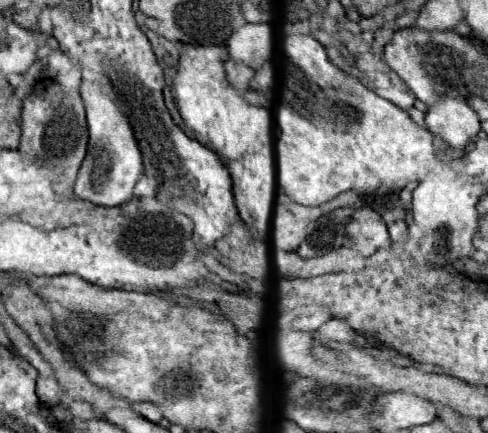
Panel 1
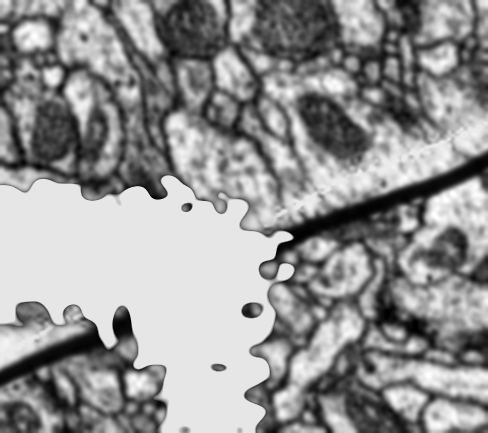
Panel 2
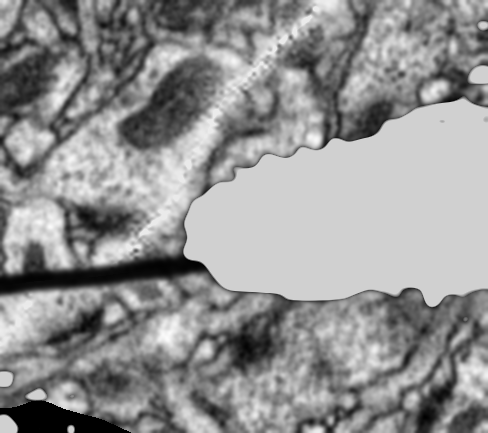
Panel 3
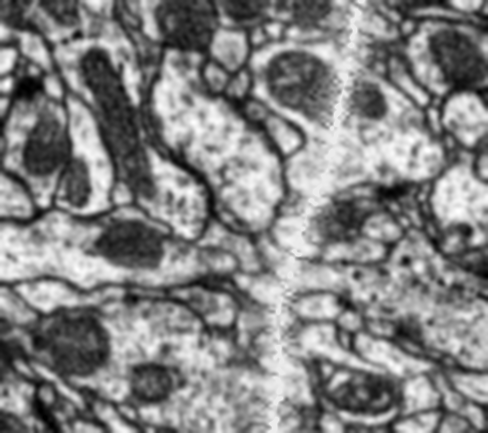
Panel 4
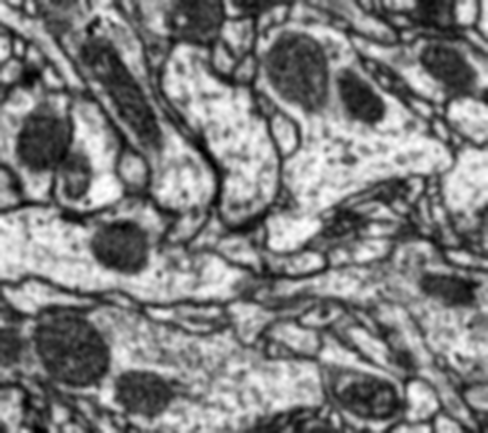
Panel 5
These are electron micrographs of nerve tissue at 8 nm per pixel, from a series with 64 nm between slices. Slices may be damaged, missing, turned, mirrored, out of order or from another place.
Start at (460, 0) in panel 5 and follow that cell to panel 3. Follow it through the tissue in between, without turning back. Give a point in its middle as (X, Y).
(38, 27)

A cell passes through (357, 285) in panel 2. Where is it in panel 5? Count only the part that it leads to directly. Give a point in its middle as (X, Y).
(318, 317)

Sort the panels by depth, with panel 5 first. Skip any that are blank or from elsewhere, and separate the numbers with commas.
5, 4, 1, 3, 2

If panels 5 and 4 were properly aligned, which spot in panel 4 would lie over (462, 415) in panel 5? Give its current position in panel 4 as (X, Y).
(466, 405)

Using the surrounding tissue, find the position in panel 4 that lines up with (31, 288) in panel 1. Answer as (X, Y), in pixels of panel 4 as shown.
(15, 292)

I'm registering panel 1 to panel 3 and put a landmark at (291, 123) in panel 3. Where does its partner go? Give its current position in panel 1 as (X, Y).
(213, 97)

